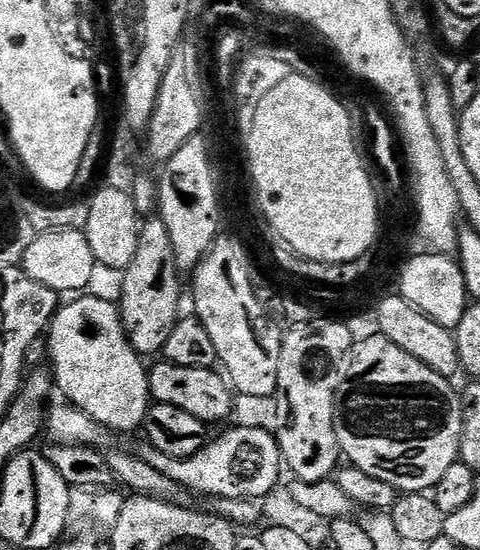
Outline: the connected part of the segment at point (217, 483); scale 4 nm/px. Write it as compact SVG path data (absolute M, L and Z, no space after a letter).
M232 428L215 440L216 437L205 444L203 450L198 454L187 456L184 460L167 456L165 452L153 448L148 442L144 442L144 445L138 448L138 455L146 462L150 462L150 466L154 466L154 470L158 470L158 474L166 474L166 478L178 482L181 489L188 491L189 488L192 492L205 492L208 498L260 500L275 490L276 483L280 480L280 468L282 472L282 457L276 437L269 429L267 432L264 428Z

